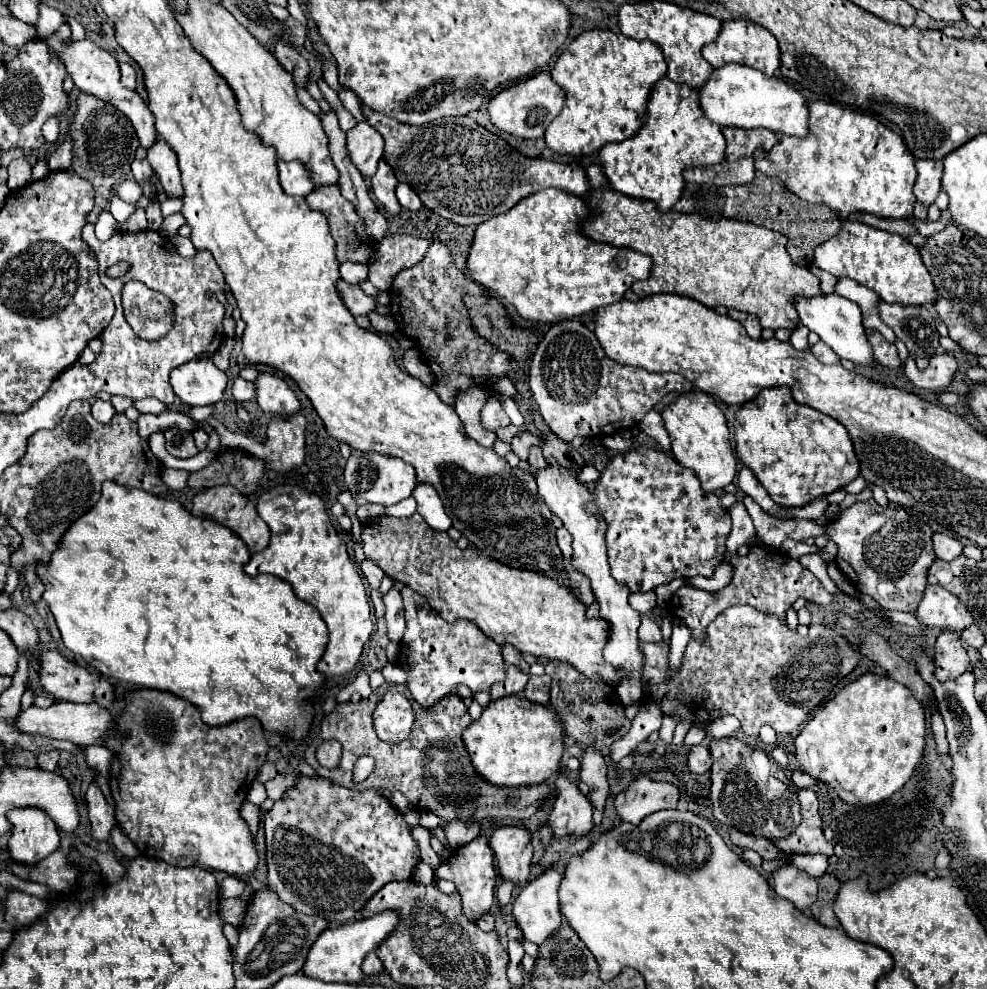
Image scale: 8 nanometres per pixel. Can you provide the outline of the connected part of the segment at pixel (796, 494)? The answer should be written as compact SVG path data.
M767 388L753 400L745 402L735 414L735 452L745 468L749 468L761 486L767 490L773 502L779 506L805 506L815 498L829 496L831 492L845 488L859 476L859 460L853 450L851 436L847 428L835 418L805 406L797 404L791 398L789 388Z

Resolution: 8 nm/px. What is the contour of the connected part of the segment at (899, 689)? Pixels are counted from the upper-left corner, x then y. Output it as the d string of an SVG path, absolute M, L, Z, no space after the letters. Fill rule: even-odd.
M863 674L859 680L847 684L831 702L817 710L817 714L805 724L795 740L795 760L803 772L829 784L837 796L847 804L867 806L889 798L901 790L903 784L913 776L915 766L923 758L927 736L925 708L913 698L911 690L889 676Z

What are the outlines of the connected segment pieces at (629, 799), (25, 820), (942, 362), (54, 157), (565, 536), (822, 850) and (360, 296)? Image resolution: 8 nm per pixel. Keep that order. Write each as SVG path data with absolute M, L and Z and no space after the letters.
M637 778L615 796L613 804L623 822L637 826L645 816L653 812L675 808L677 800L677 786L669 782L655 782L651 778Z
M15 808L7 814L11 824L9 850L17 862L35 864L59 846L59 830L41 808Z
M937 354L929 360L929 366L921 372L915 366L915 360L909 358L903 366L907 378L929 392L945 392L947 386L953 382L953 374L957 372L957 358L951 354Z
M65 140L65 142L61 142L57 148L55 148L55 152L49 156L49 168L53 168L53 170L73 170L73 164L71 164L71 160L73 160L73 142L71 140Z
M559 528L559 530L557 530L557 544L559 544L559 548L561 548L563 556L565 556L565 562L569 562L569 560L571 560L571 554L573 554L571 542L573 542L571 534L569 534L565 528Z
M801 788L797 794L799 794L799 802L801 802L803 822L801 822L799 830L795 830L791 836L783 838L783 842L773 842L773 844L787 854L833 856L833 844L827 842L823 836L817 794L811 788Z
M343 278L337 280L337 294L339 294L339 298L343 300L343 304L347 306L347 310L353 316L359 316L359 314L365 316L367 312L373 312L377 302L389 304L389 294L387 292L379 292L377 298L369 298L369 296L363 294L363 290L359 286L347 284Z

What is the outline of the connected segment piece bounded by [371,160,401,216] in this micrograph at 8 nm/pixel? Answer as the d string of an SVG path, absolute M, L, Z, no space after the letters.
M381 160L375 176L371 178L371 190L373 190L375 198L385 206L385 210L393 216L397 216L401 212L401 204L395 196L395 186L397 186L397 178L395 178L391 166L387 166L387 162Z

